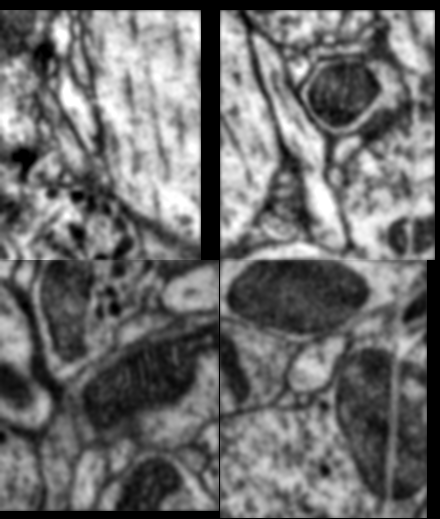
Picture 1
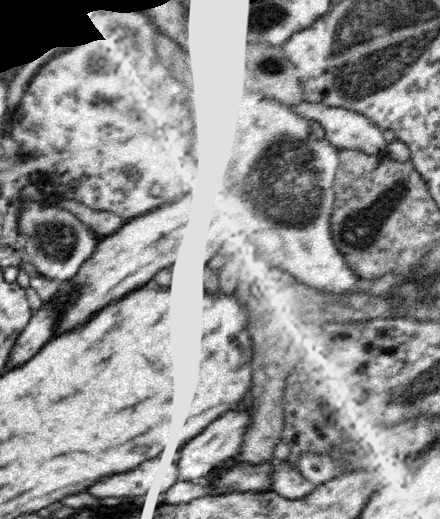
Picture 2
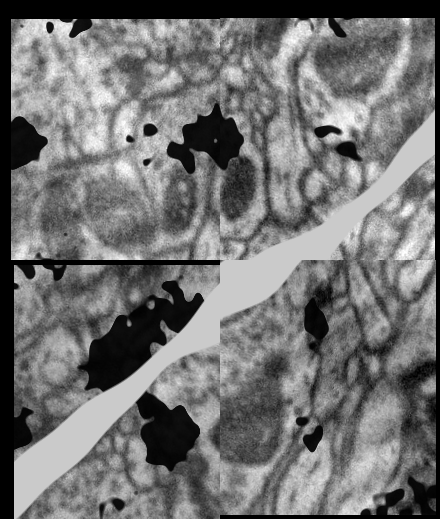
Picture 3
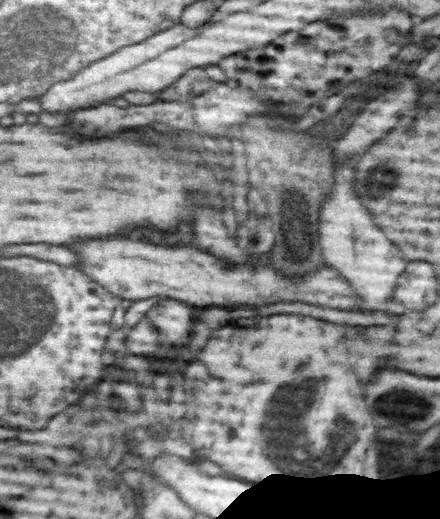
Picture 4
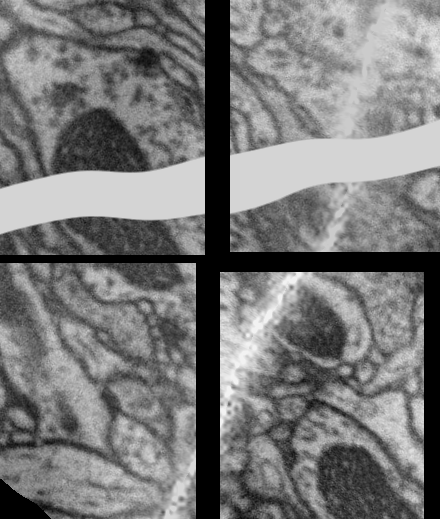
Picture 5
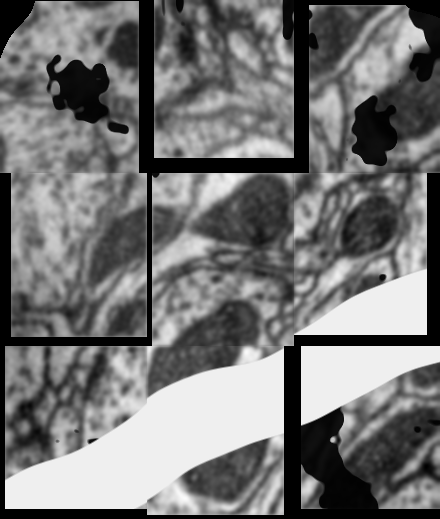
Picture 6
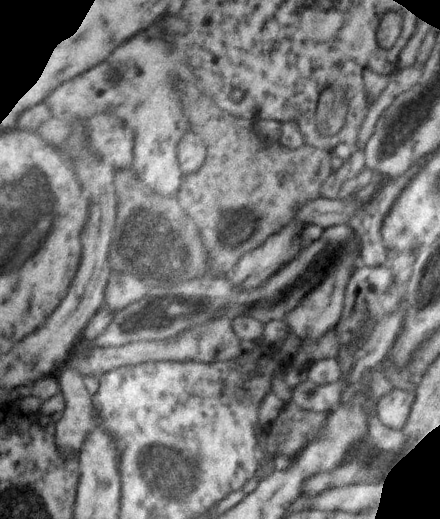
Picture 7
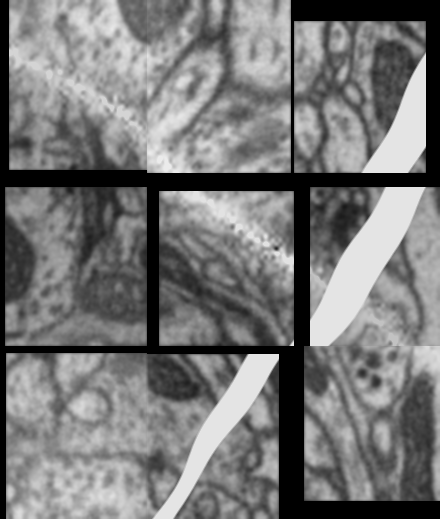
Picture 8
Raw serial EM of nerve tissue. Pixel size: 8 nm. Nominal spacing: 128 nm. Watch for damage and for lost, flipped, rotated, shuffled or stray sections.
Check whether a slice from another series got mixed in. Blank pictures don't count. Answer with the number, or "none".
none

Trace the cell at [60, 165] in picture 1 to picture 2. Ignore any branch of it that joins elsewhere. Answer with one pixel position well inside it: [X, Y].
[289, 482]

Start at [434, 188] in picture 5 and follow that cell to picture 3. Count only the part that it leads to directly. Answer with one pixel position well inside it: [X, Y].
[126, 118]

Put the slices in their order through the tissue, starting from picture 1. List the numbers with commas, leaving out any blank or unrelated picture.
1, 2, 4, 8, 7, 3, 5, 6

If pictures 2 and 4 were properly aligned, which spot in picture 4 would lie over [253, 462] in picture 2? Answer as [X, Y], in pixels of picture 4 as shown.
[172, 64]

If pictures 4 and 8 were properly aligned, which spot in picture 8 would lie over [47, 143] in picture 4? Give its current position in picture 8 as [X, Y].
[308, 103]

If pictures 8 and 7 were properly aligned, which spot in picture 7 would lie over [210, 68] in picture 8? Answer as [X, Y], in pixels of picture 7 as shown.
[113, 494]

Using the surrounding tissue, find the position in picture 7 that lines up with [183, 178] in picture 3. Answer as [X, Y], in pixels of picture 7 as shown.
[226, 233]

